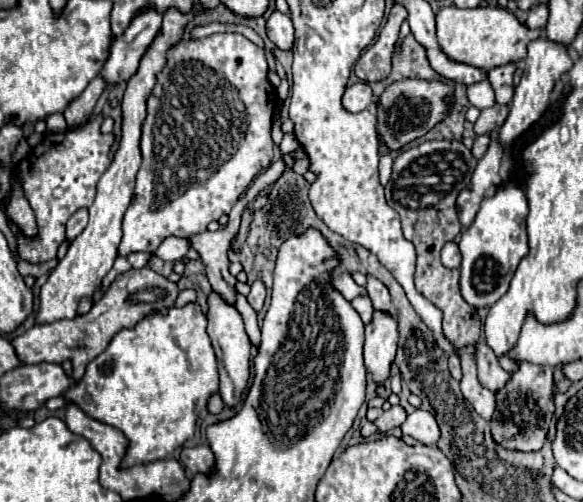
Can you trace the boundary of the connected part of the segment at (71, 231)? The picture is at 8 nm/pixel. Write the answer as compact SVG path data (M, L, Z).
M78 209L66 223L66 241L76 239L82 233L82 229L86 227L86 223L88 223L88 211L86 209Z

